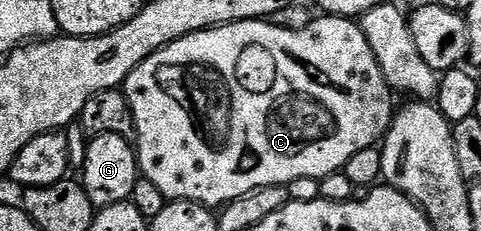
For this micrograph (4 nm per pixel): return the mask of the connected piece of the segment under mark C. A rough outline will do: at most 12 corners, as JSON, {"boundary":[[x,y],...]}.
{"boundary":[[350,18],[229,22],[122,89],[141,175],[223,208],[341,173],[393,91]]}

